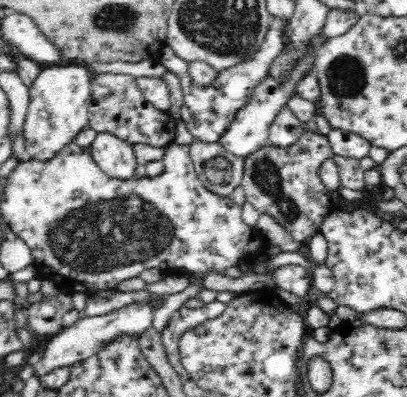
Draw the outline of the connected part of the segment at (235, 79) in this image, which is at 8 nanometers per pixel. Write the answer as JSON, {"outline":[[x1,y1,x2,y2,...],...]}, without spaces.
{"outline":[[275,17,270,21,268,31,266,32,264,41,259,50,244,63,234,65,228,69,224,69,214,80,212,85,198,85,190,76,187,61,177,56,177,53,168,45,161,47,159,52,159,61,178,76,181,83,181,91,183,92,183,104,181,106,181,118,188,131,192,133,194,139,204,143,218,142,222,134,226,131,231,121,234,119,236,112,244,107,244,104,250,101,253,96,255,87,260,85,267,77,270,63,274,61,274,57,284,49,285,39,282,31,289,27,289,20,283,17]]}

